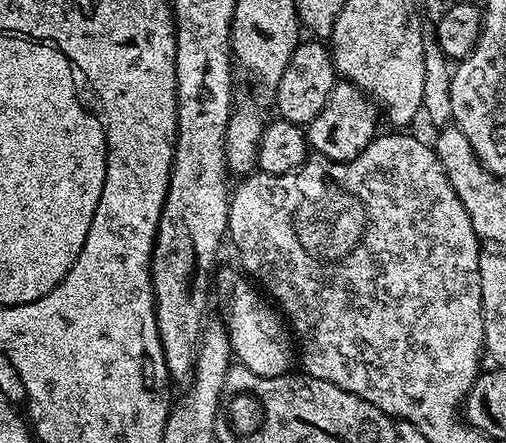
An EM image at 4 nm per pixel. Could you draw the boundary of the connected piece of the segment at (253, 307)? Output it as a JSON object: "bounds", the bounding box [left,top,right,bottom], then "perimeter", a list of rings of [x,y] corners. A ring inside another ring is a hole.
{"bounds":[227,283,295,377],"perimeter":[[[245,283],[235,284],[233,296],[229,299],[227,330],[233,354],[240,366],[251,369],[251,373],[259,373],[263,377],[286,374],[292,368],[289,366],[295,363],[295,343],[286,320],[256,286]]]}

